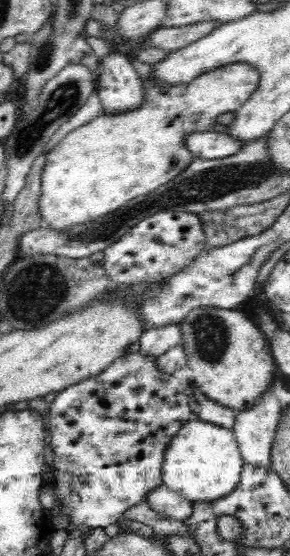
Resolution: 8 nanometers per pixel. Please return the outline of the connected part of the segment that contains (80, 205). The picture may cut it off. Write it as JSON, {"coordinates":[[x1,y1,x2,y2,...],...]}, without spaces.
{"coordinates":[[137,59,131,60,132,64,145,88,145,104,139,110,120,115,101,112,89,124,69,132,45,154,45,164,39,174,40,194,37,202,43,227,60,233,93,222,122,208,129,200,153,192,161,184,173,180,193,160,193,155,185,149,183,138,191,132,208,131,215,124,217,116,241,108,255,94,260,82,260,72,256,67,237,62,216,68,189,85,154,85,150,80,149,64,141,64]]}

